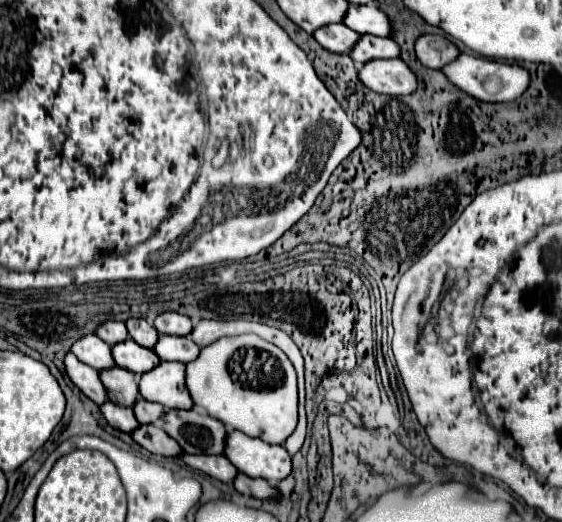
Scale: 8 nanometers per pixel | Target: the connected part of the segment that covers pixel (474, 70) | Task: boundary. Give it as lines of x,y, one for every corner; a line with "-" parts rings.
460,54
454,62
442,66
440,70
454,86
458,86
466,94
470,94
482,102
510,102
510,100
518,98
528,88
528,82
530,82
528,72
524,68
520,68
518,64
504,64
504,62
496,62
496,60
476,58
470,54

